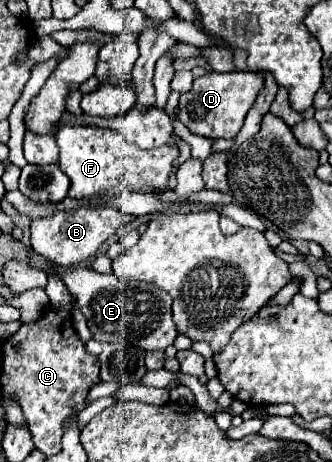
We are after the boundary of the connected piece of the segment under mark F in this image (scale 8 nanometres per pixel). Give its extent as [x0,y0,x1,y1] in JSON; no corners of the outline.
[56,125,180,197]

